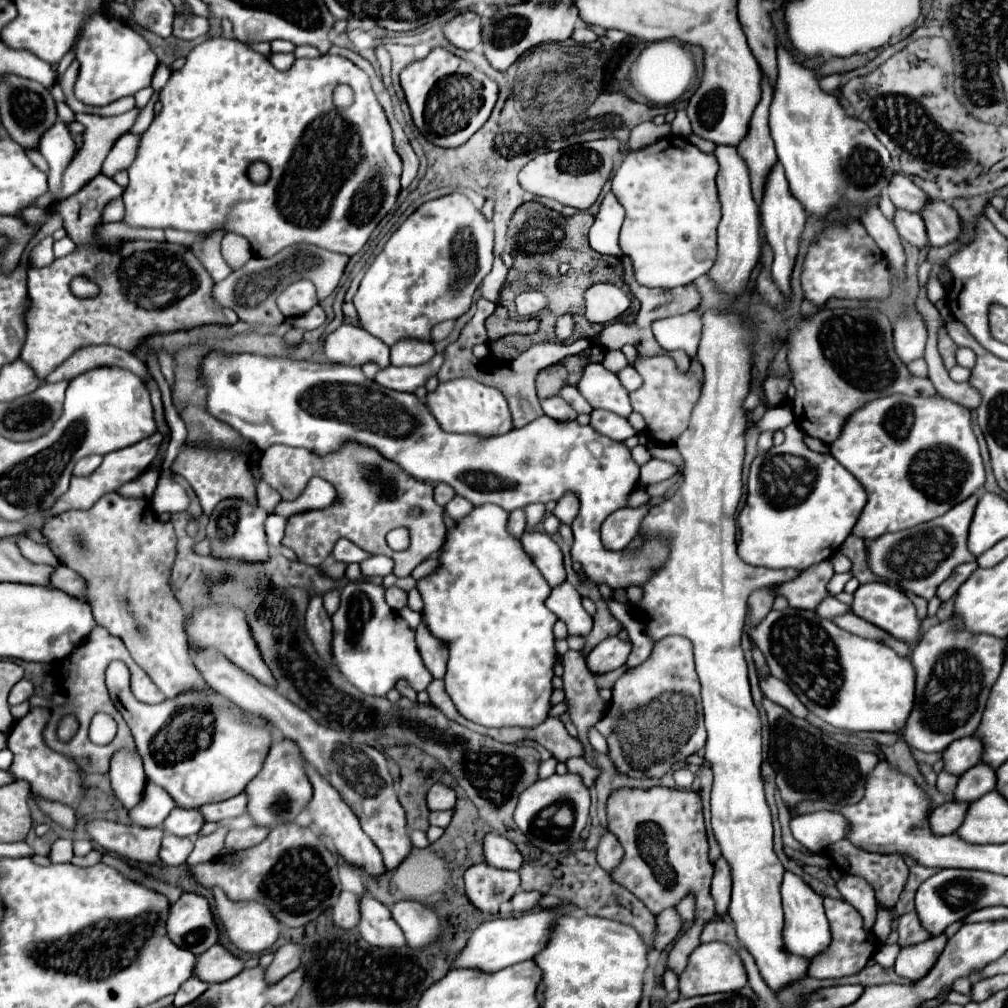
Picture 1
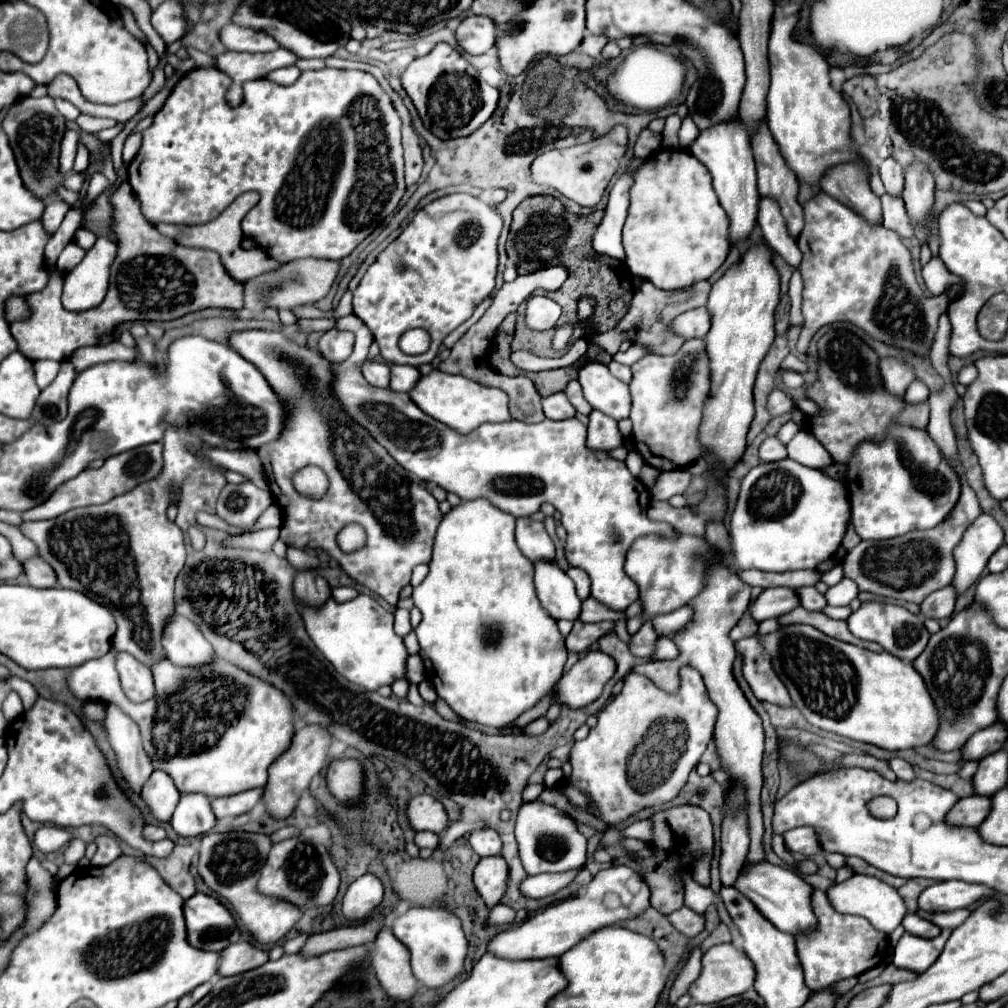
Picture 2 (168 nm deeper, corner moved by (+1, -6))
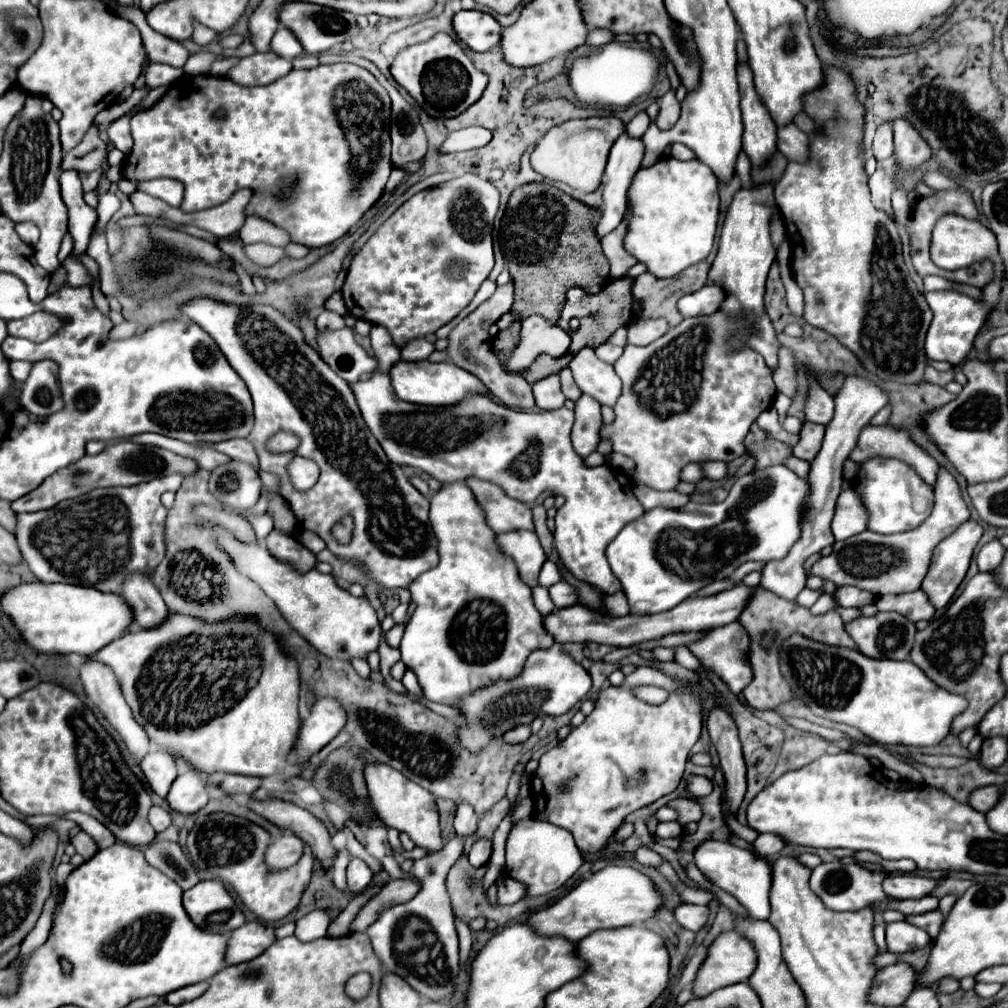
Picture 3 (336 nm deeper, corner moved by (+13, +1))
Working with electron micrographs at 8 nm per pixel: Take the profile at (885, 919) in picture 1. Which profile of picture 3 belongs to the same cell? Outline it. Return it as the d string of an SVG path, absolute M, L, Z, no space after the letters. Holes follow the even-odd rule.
M832 861L832 863L822 863L812 871L810 887L828 909L836 909L836 911L860 911L860 909L870 907L880 913L894 909L904 915L922 915L922 913L938 909L938 897L934 897L934 895L922 897L922 899L892 899L892 897L888 897L882 889L884 877L886 877L886 873L882 873L882 871L870 871L856 863L844 865L840 861Z

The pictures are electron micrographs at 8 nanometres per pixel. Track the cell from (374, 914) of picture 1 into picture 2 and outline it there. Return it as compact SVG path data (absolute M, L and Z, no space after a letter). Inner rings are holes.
M382 928L372 946L372 966L388 998L408 1002L414 998L420 982L408 968L408 950L398 944L390 928Z

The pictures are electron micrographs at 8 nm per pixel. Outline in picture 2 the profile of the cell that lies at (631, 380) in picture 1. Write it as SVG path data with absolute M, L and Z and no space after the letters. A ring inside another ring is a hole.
M610 362L608 364L608 368L610 368L610 372L616 376L616 378L620 378L620 380L624 380L626 384L630 382L630 378L632 378L632 374L630 374L630 368L628 366L624 366L624 364L618 364L618 362Z

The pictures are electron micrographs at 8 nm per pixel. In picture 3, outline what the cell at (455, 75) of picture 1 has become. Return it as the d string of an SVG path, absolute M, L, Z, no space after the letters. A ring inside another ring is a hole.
M436 33L430 41L400 51L390 65L390 73L414 97L420 109L432 117L456 117L464 113L464 109L482 97L488 85L488 77L474 67L462 47L446 33Z

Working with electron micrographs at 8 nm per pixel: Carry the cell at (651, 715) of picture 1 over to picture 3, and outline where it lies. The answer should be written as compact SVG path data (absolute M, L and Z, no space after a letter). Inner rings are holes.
M640 665L634 673L626 675L620 687L606 687L598 693L594 711L584 723L570 731L570 735L554 749L540 757L540 767L531 779L532 799L536 803L536 817L568 829L582 853L594 853L604 849L620 827L624 817L656 799L672 793L684 773L690 749L700 737L702 729L702 697L694 691L694 685L678 677L666 675L656 667ZM636 685L656 685L668 691L668 699L662 705L648 705L632 695Z

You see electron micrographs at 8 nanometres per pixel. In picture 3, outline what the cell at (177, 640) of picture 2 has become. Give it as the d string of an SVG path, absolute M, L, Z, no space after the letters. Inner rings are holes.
M130 575L128 581L124 581L122 593L124 601L132 609L134 625L140 629L154 629L156 625L162 625L166 617L170 617L170 609L164 605L164 599L148 575Z

